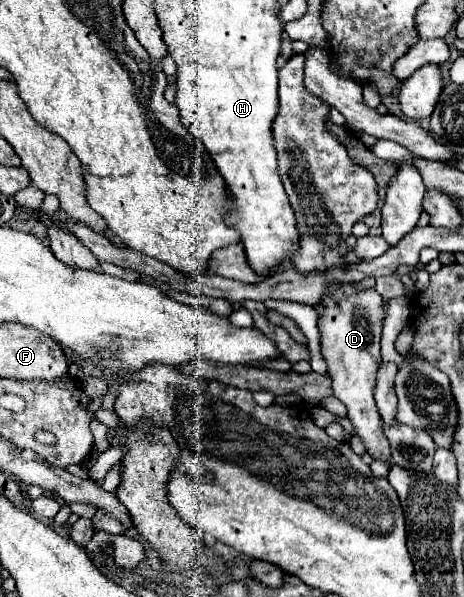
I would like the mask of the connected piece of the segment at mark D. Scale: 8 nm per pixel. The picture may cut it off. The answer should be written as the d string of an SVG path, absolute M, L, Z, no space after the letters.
M341 284L325 298L321 298L323 314L317 320L317 328L321 334L321 354L327 362L329 376L333 380L333 394L339 398L347 410L349 420L353 422L357 436L365 442L367 452L375 460L389 460L389 444L383 434L383 420L377 412L373 390L375 390L375 378L377 368L381 362L379 354L379 340L385 320L385 306L383 306L381 294L377 294L373 288L367 290L355 290L355 284Z

